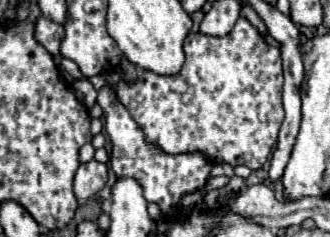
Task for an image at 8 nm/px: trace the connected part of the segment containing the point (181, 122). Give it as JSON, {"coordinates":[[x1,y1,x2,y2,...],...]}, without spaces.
{"coordinates":[[242,16,235,28,223,38,191,32,185,38,185,68,181,68,181,76,157,76,153,72,141,72,137,82,119,82,117,86,119,102,141,126,147,140,157,144,161,150,169,154,201,152,213,164,245,164,251,170,259,170,269,160,273,144,277,142,283,120,281,92,283,64,279,48,268,45,257,29]]}

